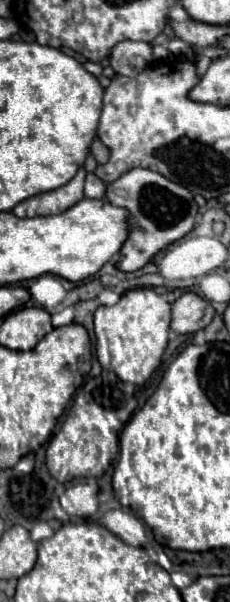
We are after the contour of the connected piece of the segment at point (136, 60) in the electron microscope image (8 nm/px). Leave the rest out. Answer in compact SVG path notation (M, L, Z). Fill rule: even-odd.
M122 41L110 51L110 65L118 75L134 77L152 63L152 45L146 41Z

